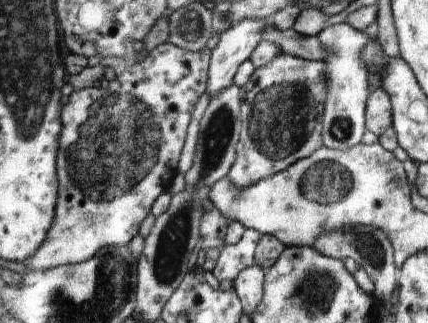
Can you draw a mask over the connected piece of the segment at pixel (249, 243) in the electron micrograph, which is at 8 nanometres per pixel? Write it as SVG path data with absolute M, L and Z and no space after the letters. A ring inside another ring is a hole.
M249 228L238 243L225 245L212 271L215 279L219 282L234 281L243 269L254 265L254 255L261 237L259 232Z

